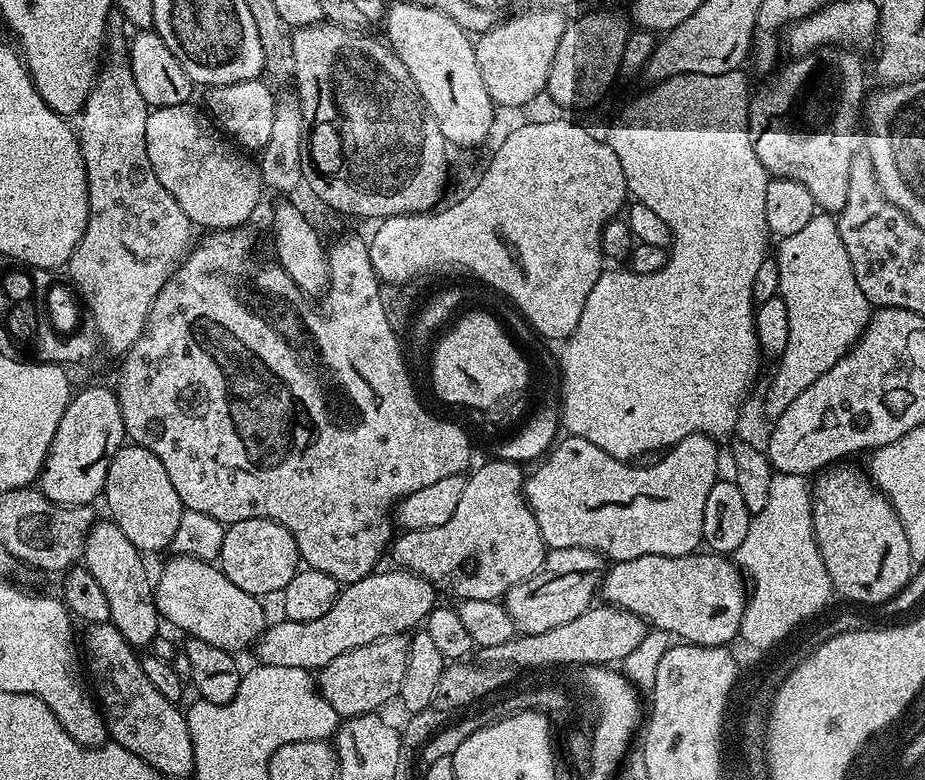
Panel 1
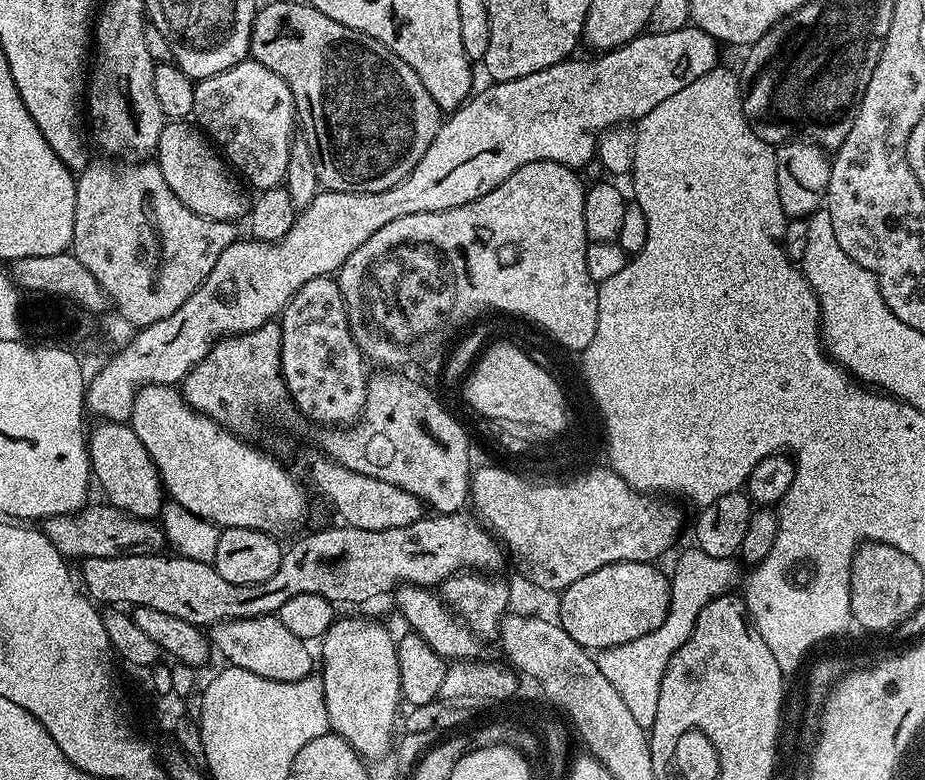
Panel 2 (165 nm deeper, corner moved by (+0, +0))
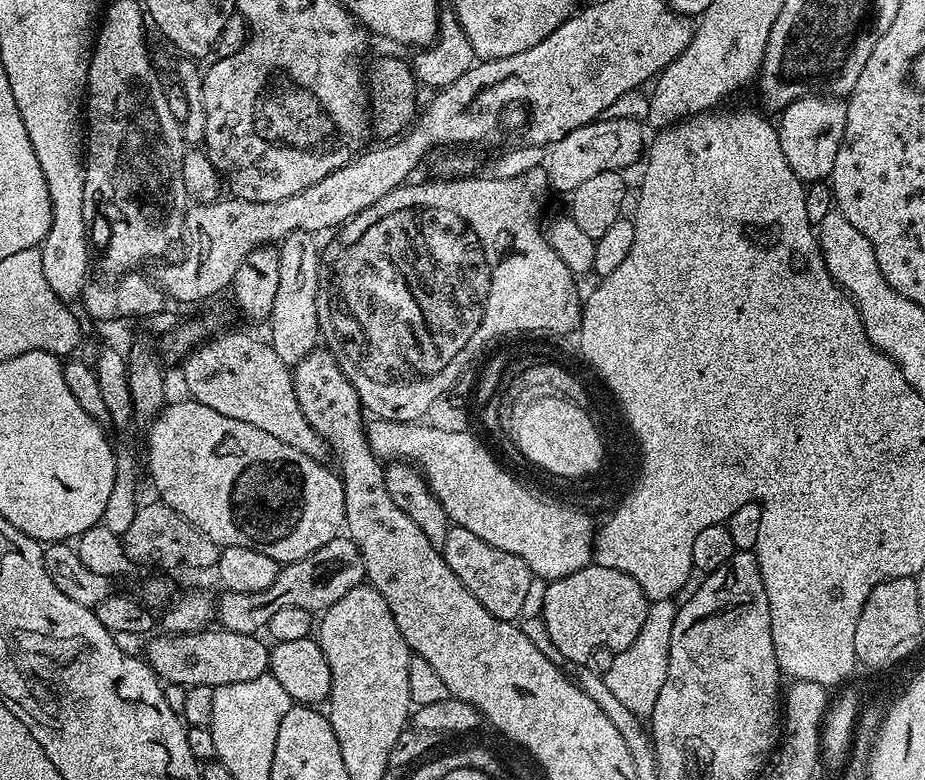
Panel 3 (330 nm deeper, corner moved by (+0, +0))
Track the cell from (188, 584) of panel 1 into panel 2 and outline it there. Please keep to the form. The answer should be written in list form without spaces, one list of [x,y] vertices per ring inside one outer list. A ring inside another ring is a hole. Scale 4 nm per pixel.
[[[259,616],[258,618],[242,618],[241,620],[222,620],[218,624],[211,625],[210,628],[210,643],[217,653],[221,652],[225,656],[227,663],[234,668],[241,668],[242,670],[250,670],[250,674],[258,674],[262,678],[270,678],[278,682],[296,682],[302,678],[313,675],[314,668],[312,668],[312,656],[314,660],[314,652],[312,652],[309,645],[302,638],[298,638],[298,634],[290,634],[290,630],[286,630],[286,626],[282,626],[282,622],[275,616]]]

